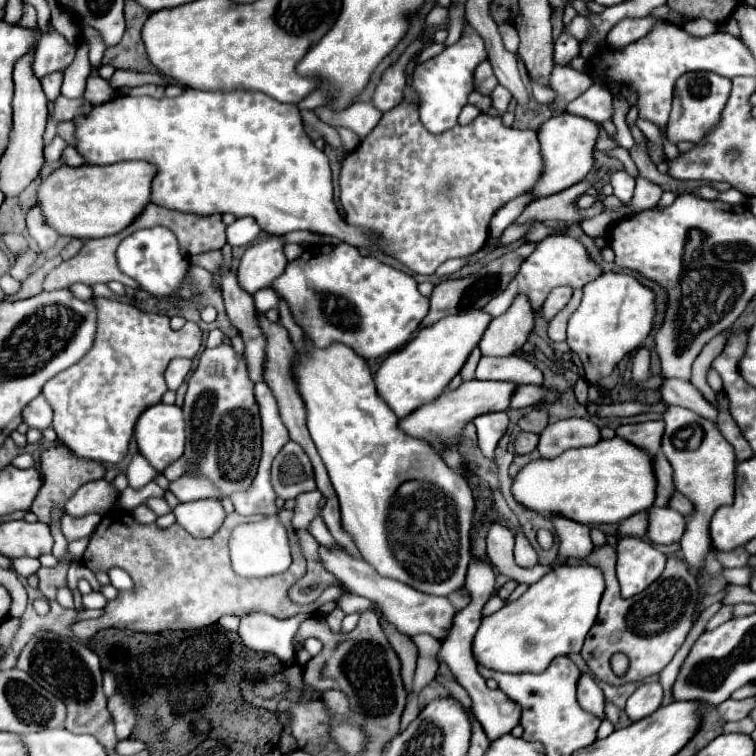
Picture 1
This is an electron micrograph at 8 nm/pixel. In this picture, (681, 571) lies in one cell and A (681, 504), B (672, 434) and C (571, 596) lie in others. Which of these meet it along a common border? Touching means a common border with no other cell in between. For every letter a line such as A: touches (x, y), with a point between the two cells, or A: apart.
A: apart
B: touches (687, 565)
C: touches (599, 601)

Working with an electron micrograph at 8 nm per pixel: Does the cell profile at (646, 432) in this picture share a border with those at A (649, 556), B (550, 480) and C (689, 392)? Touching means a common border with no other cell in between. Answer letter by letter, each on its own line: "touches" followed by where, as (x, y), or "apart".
A: apart
B: touches (634, 444)
C: apart

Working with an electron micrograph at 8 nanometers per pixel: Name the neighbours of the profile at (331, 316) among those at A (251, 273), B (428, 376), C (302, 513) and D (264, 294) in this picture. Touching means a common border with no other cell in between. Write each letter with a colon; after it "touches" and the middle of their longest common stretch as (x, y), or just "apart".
A: touches (279, 275)
B: touches (403, 345)
C: apart
D: touches (275, 292)

